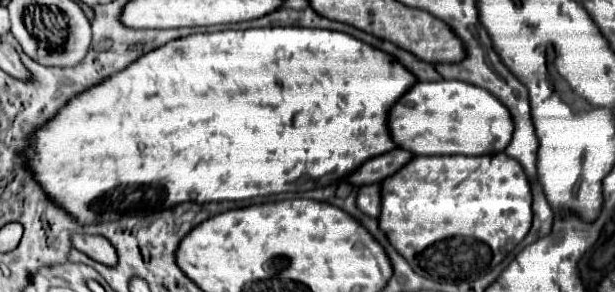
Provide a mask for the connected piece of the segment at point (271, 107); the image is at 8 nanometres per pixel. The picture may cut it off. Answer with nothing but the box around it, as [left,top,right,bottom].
[21,28,415,226]

